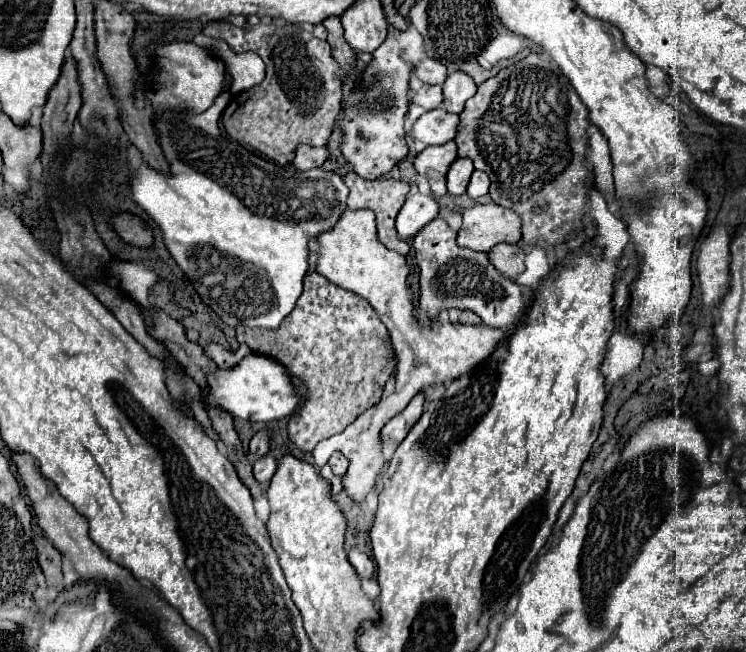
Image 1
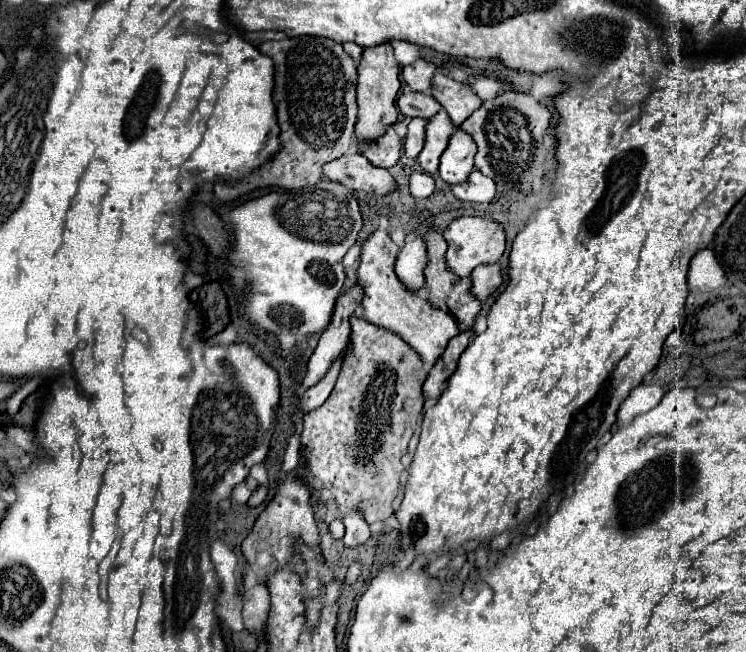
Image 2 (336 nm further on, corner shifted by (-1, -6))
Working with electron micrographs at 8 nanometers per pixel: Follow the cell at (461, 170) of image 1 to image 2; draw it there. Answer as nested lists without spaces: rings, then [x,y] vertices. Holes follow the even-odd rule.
[[[455,128],[455,132],[449,138],[449,146],[441,156],[441,166],[439,166],[439,176],[447,184],[461,184],[467,180],[467,176],[473,170],[473,158],[477,154],[477,146],[473,138],[461,130]]]

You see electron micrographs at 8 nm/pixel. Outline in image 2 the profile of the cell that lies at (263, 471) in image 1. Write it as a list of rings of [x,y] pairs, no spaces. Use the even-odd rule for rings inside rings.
[[[345,350],[341,352],[341,356],[337,356],[337,358],[333,360],[333,364],[331,364],[331,368],[327,370],[327,374],[325,374],[315,386],[307,388],[307,392],[301,394],[301,398],[299,398],[299,408],[301,408],[303,414],[319,408],[319,406],[329,398],[329,394],[331,394],[331,390],[333,390],[333,386],[335,386],[335,382],[337,382],[339,370],[341,370],[343,356],[345,356]]]

